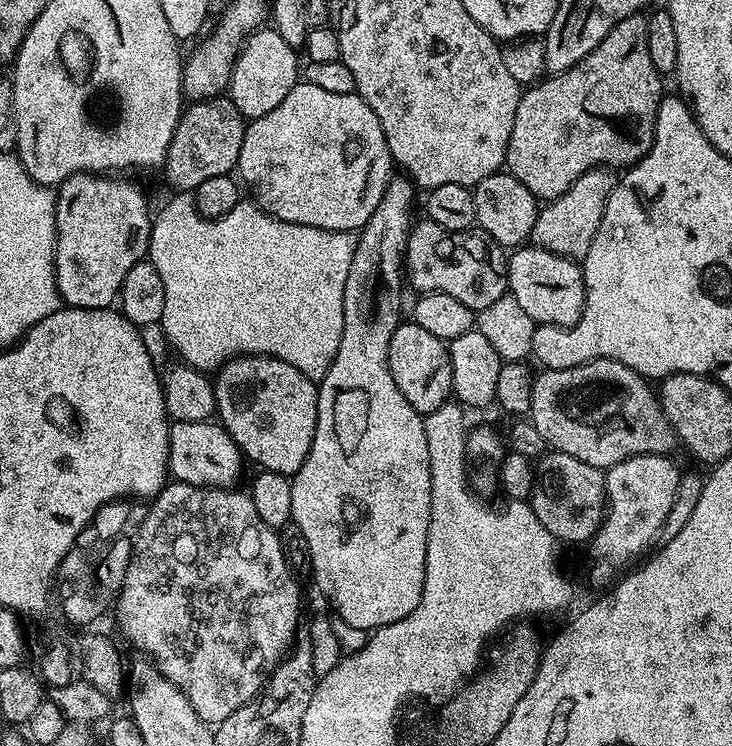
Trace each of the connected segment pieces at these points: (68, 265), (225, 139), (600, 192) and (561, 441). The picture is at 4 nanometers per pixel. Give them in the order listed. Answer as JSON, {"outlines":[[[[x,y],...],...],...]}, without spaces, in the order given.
{"outlines":[[[[79,172],[70,178],[66,178],[63,184],[59,185],[56,192],[56,285],[60,291],[61,301],[70,308],[112,308],[117,303],[120,295],[120,287],[130,271],[139,260],[145,259],[148,255],[148,239],[152,233],[153,217],[148,216],[148,200],[140,193],[140,188],[128,178],[117,178],[112,174],[97,174],[94,172]]],[[[213,96],[192,102],[180,113],[180,121],[174,130],[170,150],[162,165],[162,173],[180,194],[191,193],[206,178],[229,175],[239,162],[239,150],[246,125],[246,117],[234,106],[230,98]]],[[[607,166],[591,168],[566,194],[547,201],[541,207],[538,218],[534,222],[530,240],[537,248],[545,248],[565,256],[567,260],[582,262],[586,254],[590,254],[590,246],[594,242],[594,234],[598,234],[598,226],[602,222],[602,214],[606,210],[606,202],[614,190],[617,173]]],[[[587,360],[584,364],[566,370],[545,368],[537,371],[532,381],[532,397],[527,415],[549,449],[570,454],[570,458],[579,458],[601,470],[612,468],[627,456],[663,456],[672,454],[678,448],[676,435],[660,409],[660,397],[653,385],[645,377],[630,370],[630,366],[622,366],[622,362],[613,360]]]]}

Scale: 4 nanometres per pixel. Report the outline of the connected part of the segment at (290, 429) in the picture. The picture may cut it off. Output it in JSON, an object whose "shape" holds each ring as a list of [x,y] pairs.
{"shape":[[[236,356],[227,360],[215,373],[216,411],[219,423],[234,438],[241,453],[265,472],[277,472],[289,478],[306,462],[310,446],[314,442],[314,430],[318,422],[318,384],[306,378],[302,370],[294,370],[290,362],[282,362],[273,356]]]}

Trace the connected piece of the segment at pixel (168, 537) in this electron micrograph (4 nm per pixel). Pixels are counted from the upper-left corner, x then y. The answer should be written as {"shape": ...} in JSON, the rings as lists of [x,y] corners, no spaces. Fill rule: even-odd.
{"shape":[[[179,482],[165,483],[164,489],[151,501],[148,513],[140,524],[136,536],[132,540],[132,557],[129,560],[129,569],[126,570],[125,581],[114,600],[114,612],[124,627],[124,632],[140,648],[149,652],[151,663],[155,664],[160,672],[194,706],[198,718],[202,718],[210,726],[215,726],[230,718],[234,710],[238,710],[250,698],[259,694],[260,687],[268,679],[272,669],[284,659],[286,653],[293,647],[300,620],[300,588],[292,577],[293,569],[289,559],[285,556],[285,547],[277,529],[266,526],[262,518],[258,518],[258,510],[254,510],[254,502],[247,491],[236,492],[230,488],[203,488],[193,484]]]}

